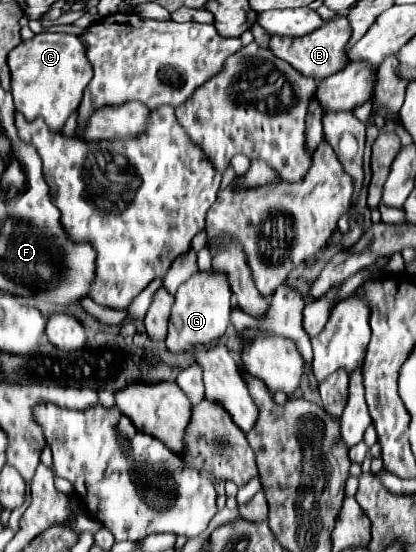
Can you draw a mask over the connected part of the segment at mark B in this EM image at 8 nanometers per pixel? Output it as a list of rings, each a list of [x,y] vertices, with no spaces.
[[[335,16],[331,20],[327,20],[319,30],[307,34],[307,36],[271,36],[271,52],[275,52],[275,56],[279,56],[281,60],[287,60],[295,70],[299,70],[303,76],[311,76],[317,82],[325,80],[327,76],[343,70],[343,66],[347,64],[347,56],[345,56],[345,44],[351,38],[351,30],[349,30],[349,20],[345,16]]]

